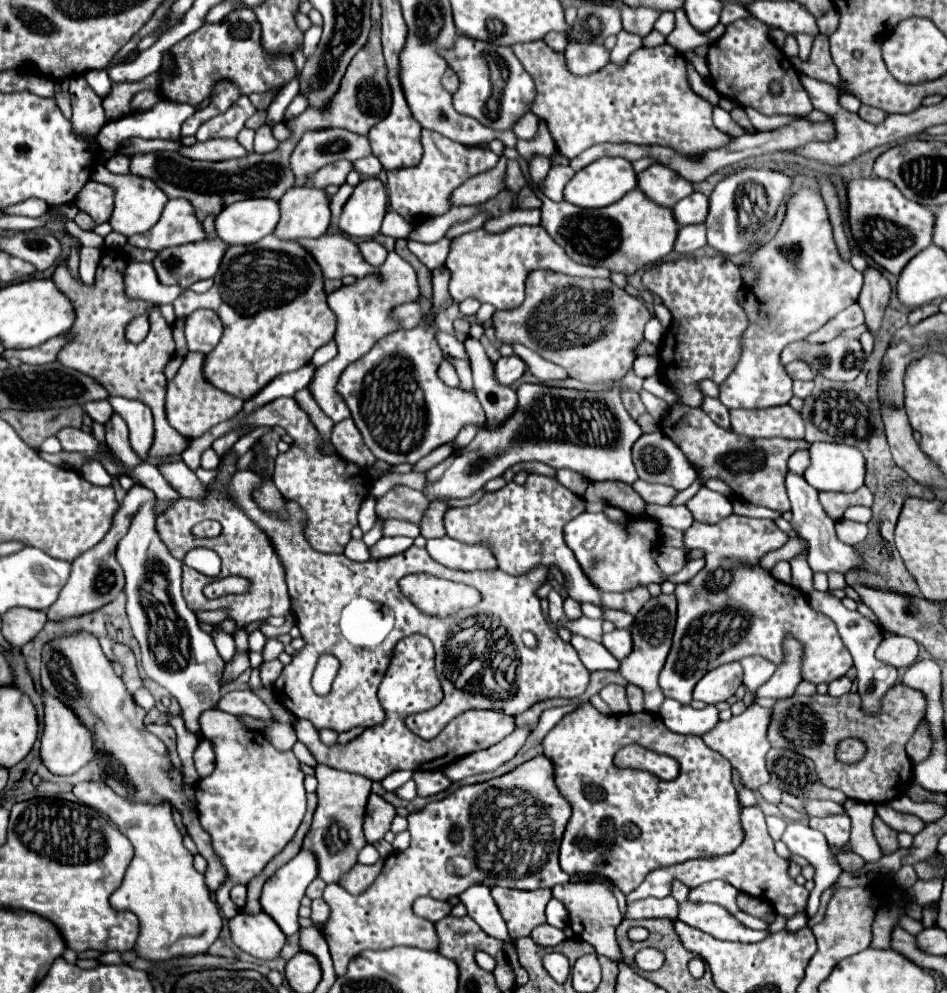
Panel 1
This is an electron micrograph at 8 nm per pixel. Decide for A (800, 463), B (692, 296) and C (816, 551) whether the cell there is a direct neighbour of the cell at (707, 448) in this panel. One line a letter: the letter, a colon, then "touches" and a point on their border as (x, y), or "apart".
A: touches (792, 453)
B: touches (688, 405)
C: touches (786, 491)

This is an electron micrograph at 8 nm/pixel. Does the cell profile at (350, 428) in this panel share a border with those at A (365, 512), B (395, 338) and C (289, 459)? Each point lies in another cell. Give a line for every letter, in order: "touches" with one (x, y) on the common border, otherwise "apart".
A: apart
B: touches (362, 438)
C: touches (350, 460)

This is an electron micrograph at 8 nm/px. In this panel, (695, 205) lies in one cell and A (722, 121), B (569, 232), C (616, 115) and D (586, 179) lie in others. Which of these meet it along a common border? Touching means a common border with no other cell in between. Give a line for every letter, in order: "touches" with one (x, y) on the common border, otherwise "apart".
A: apart
B: touches (675, 218)
C: apart
D: apart

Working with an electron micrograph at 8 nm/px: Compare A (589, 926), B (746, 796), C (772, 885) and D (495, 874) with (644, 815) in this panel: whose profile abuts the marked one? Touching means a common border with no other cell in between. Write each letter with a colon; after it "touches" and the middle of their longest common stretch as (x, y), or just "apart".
A: touches (604, 878)
B: touches (734, 788)
C: touches (696, 857)
D: touches (569, 816)

